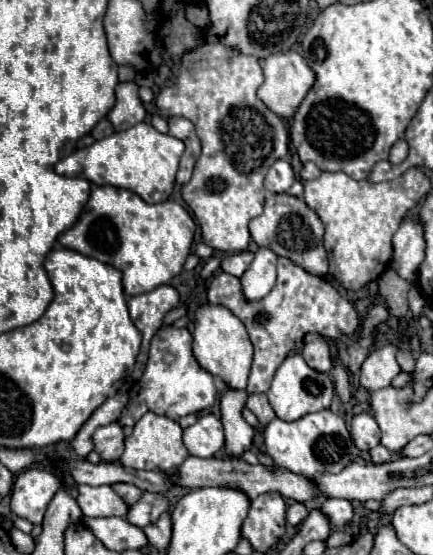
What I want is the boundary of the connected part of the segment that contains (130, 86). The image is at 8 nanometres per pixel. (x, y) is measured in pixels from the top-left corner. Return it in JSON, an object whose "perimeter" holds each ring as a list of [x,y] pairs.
{"perimeter":[[[124,81],[116,89],[116,105],[108,113],[110,123],[116,131],[124,131],[146,119],[146,109],[138,97],[138,85],[132,81]]]}

